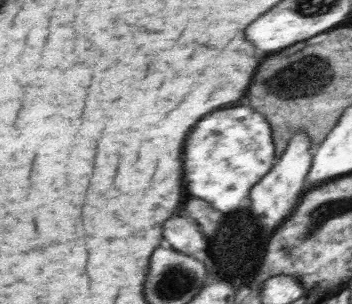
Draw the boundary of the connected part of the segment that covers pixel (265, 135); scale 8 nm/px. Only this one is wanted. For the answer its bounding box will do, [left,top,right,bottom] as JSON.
[185,105,276,213]

